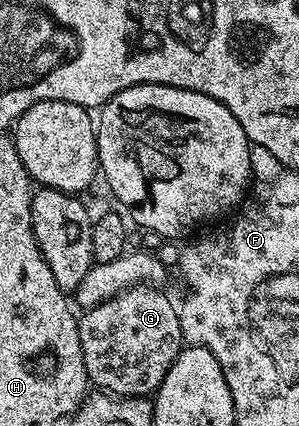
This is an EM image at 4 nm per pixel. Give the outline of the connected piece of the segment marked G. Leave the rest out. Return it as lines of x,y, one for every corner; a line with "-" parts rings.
153,285
128,287
115,297
103,301
103,305
88,308
78,318
77,328
79,345
83,349
83,365
87,369
90,384
114,397
152,396
183,350
178,304
173,304
161,289

